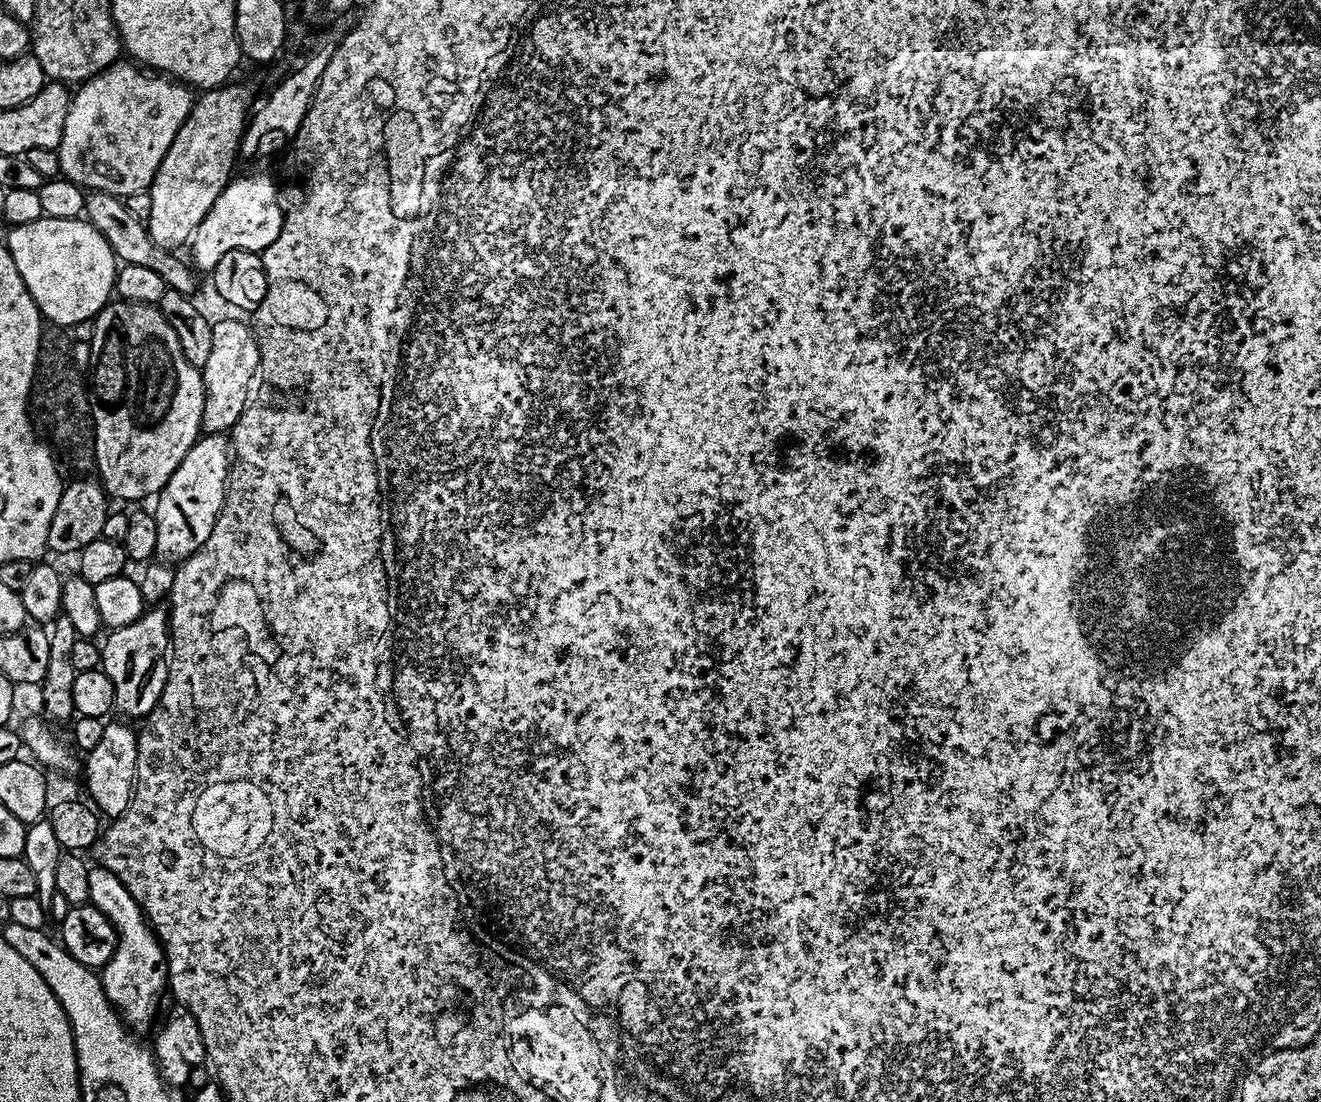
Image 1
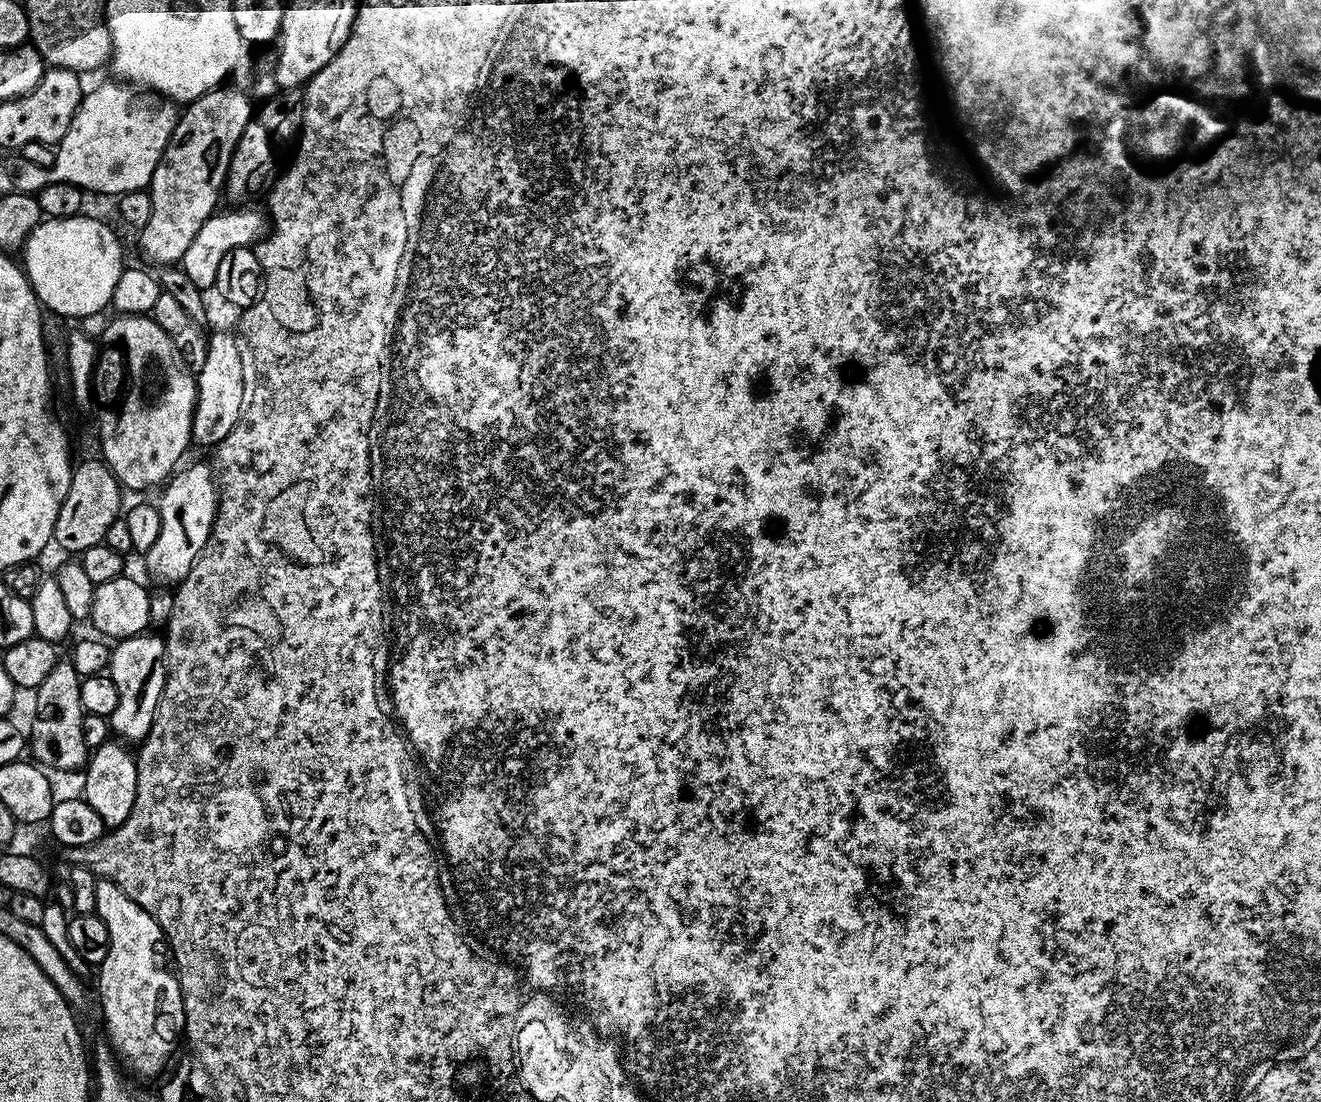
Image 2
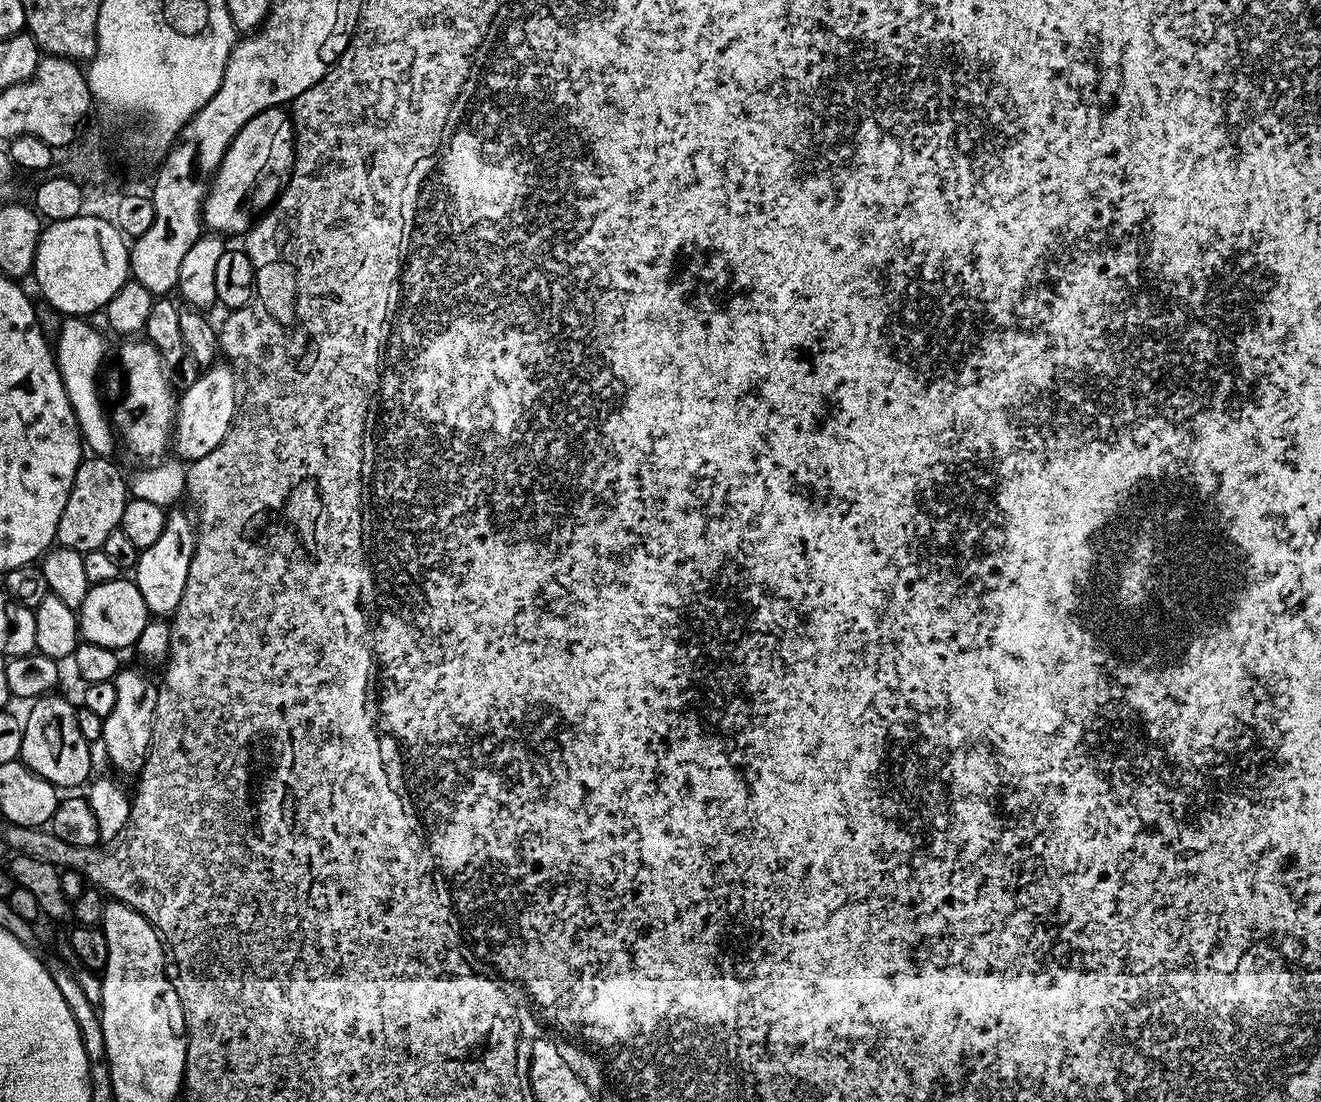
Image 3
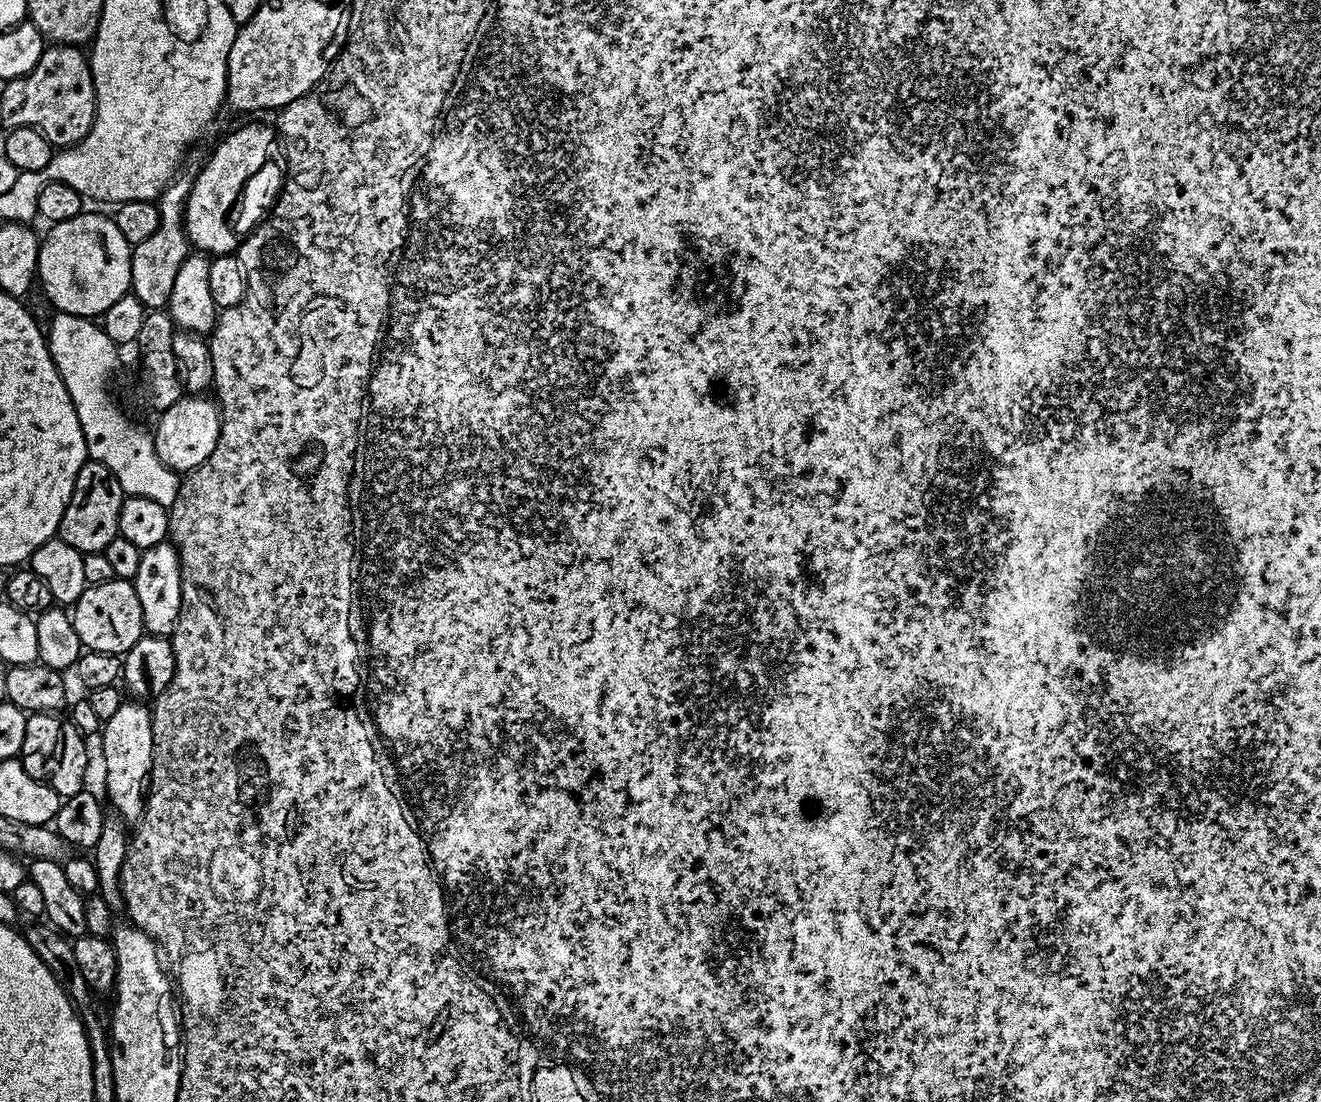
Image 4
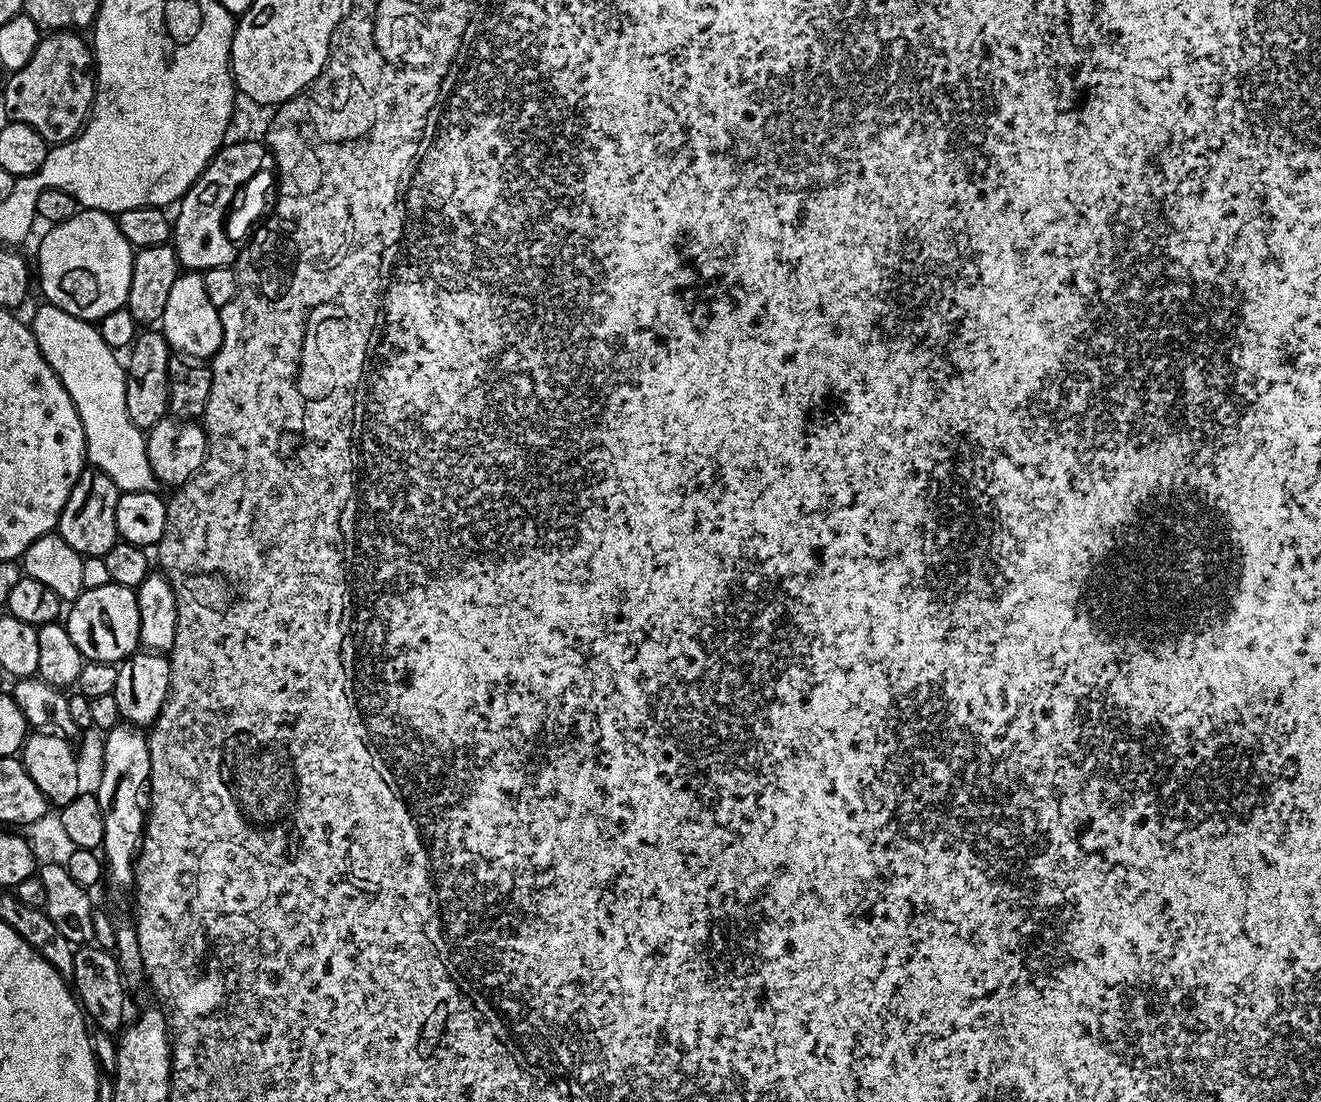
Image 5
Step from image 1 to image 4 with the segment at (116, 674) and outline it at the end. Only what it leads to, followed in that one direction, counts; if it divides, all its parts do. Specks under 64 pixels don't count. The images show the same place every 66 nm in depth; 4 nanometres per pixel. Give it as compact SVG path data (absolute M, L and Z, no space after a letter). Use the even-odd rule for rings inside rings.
M121 702L114 718L103 721L99 740L100 752L104 755L104 788L108 791L108 800L117 812L115 815L125 825L135 826L144 817L144 802L152 775L154 738L149 705L144 702L129 703Z

